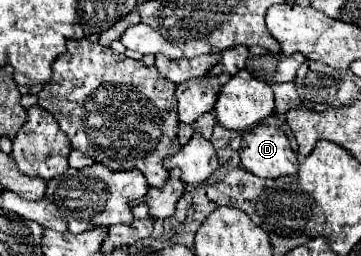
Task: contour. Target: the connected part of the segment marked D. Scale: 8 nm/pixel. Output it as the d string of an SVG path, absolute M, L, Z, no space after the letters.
M255 125L241 137L241 163L257 177L295 175L299 161L287 135L271 125Z

